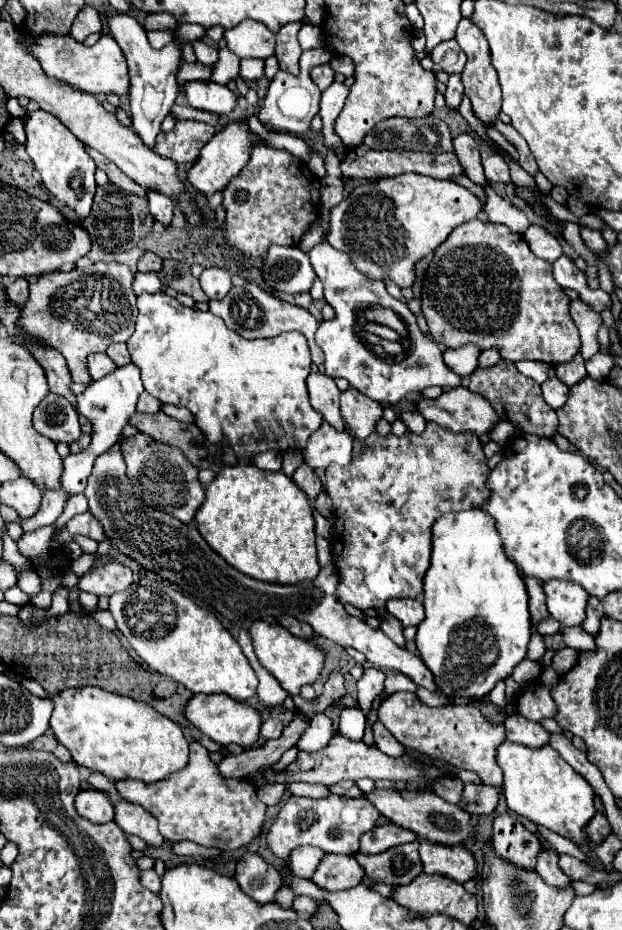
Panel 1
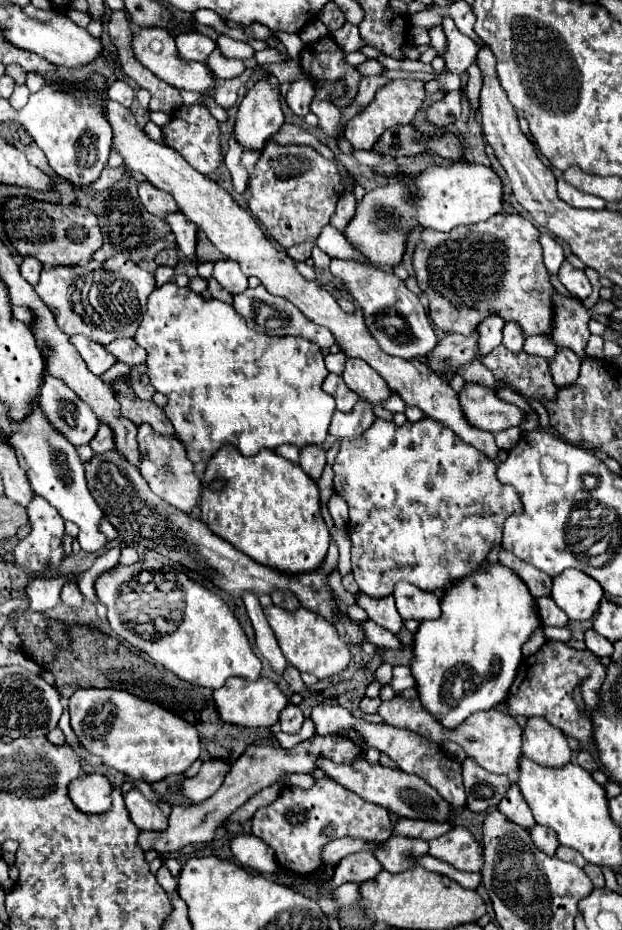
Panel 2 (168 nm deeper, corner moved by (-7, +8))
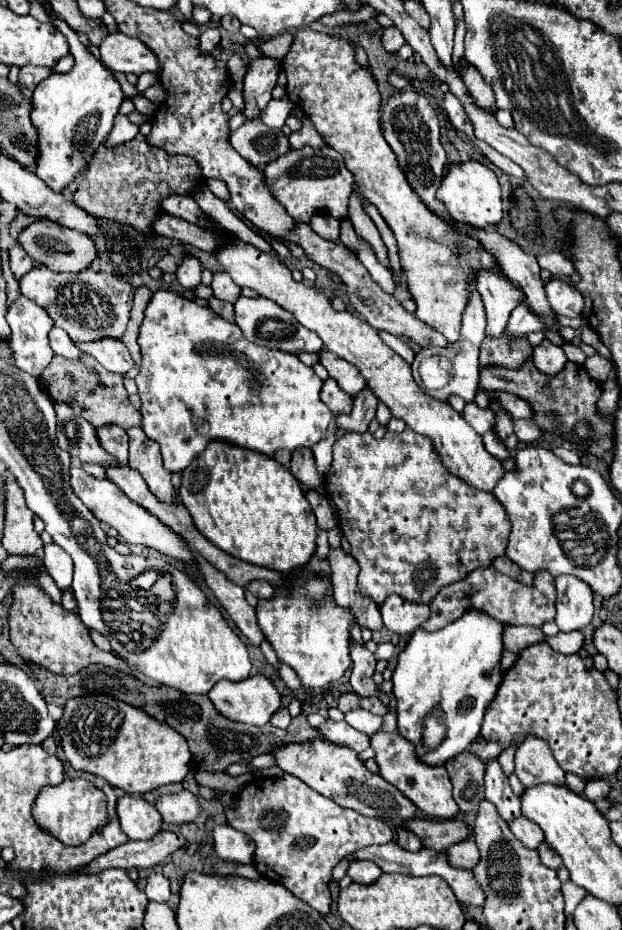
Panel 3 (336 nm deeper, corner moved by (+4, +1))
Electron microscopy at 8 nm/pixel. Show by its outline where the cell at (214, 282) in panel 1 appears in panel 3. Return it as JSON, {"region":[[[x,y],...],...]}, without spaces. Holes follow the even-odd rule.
{"region":[[[226,271],[214,273],[214,279],[212,279],[212,285],[210,287],[214,291],[214,297],[218,297],[222,301],[234,303],[240,297],[240,287],[232,281],[232,277]]]}

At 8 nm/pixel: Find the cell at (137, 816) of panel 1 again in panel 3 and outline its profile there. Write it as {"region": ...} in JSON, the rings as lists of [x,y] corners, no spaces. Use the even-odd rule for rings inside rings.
{"region":[[[124,795],[116,803],[116,813],[122,831],[128,839],[152,839],[162,829],[162,817],[156,807],[140,795]]]}

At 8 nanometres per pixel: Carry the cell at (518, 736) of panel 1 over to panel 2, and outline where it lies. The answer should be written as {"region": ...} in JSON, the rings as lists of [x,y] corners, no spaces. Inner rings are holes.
{"region":[[[529,718],[527,726],[523,728],[523,756],[547,768],[563,768],[571,762],[571,748],[567,744],[567,738],[559,732],[559,728],[553,728],[547,720]]]}

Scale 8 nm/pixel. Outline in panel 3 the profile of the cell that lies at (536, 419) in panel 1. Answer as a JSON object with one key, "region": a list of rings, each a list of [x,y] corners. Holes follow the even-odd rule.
{"region":[[[486,337],[480,347],[480,367],[494,365],[506,369],[520,369],[530,357],[532,347],[528,339],[518,339],[518,343],[510,343],[506,337]]]}

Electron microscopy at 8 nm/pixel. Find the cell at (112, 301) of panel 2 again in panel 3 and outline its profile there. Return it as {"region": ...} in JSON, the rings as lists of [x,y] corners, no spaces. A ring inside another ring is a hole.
{"region":[[[42,265],[20,279],[20,291],[24,297],[44,307],[54,327],[64,329],[74,343],[90,343],[106,337],[122,339],[134,297],[134,287],[110,273],[96,273],[92,269],[82,273],[54,273]]]}

